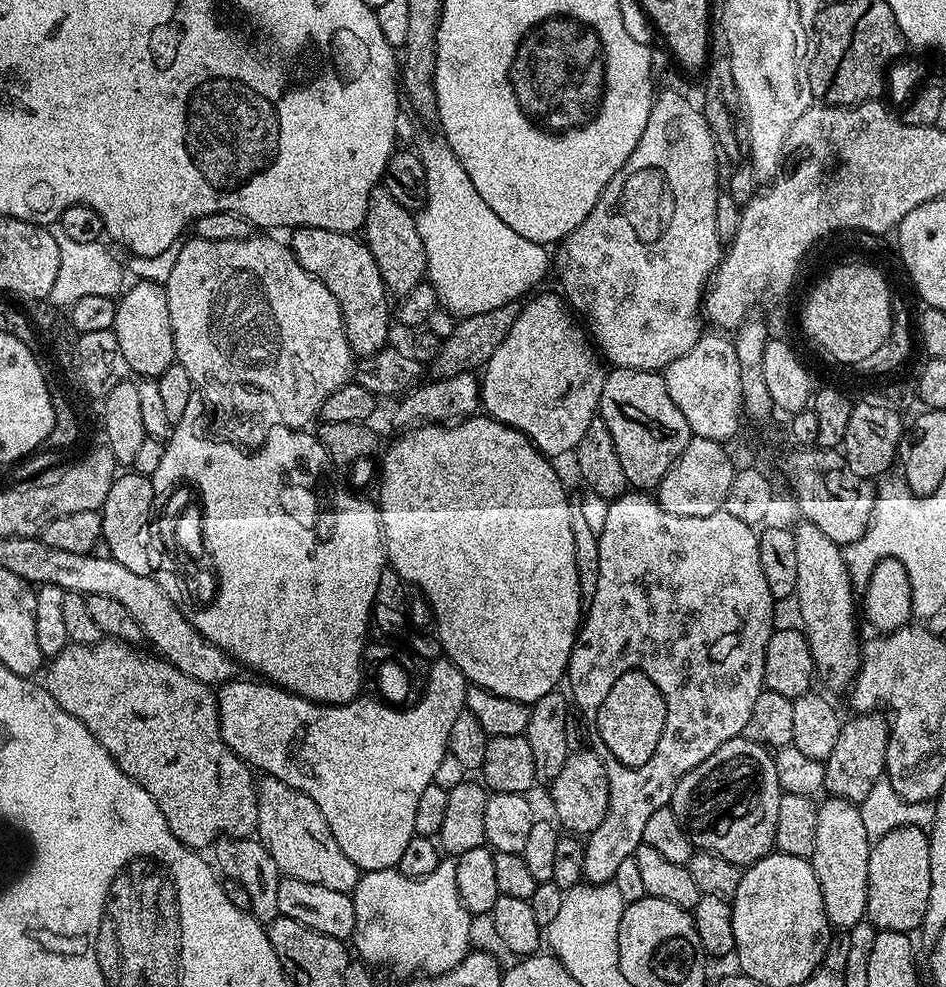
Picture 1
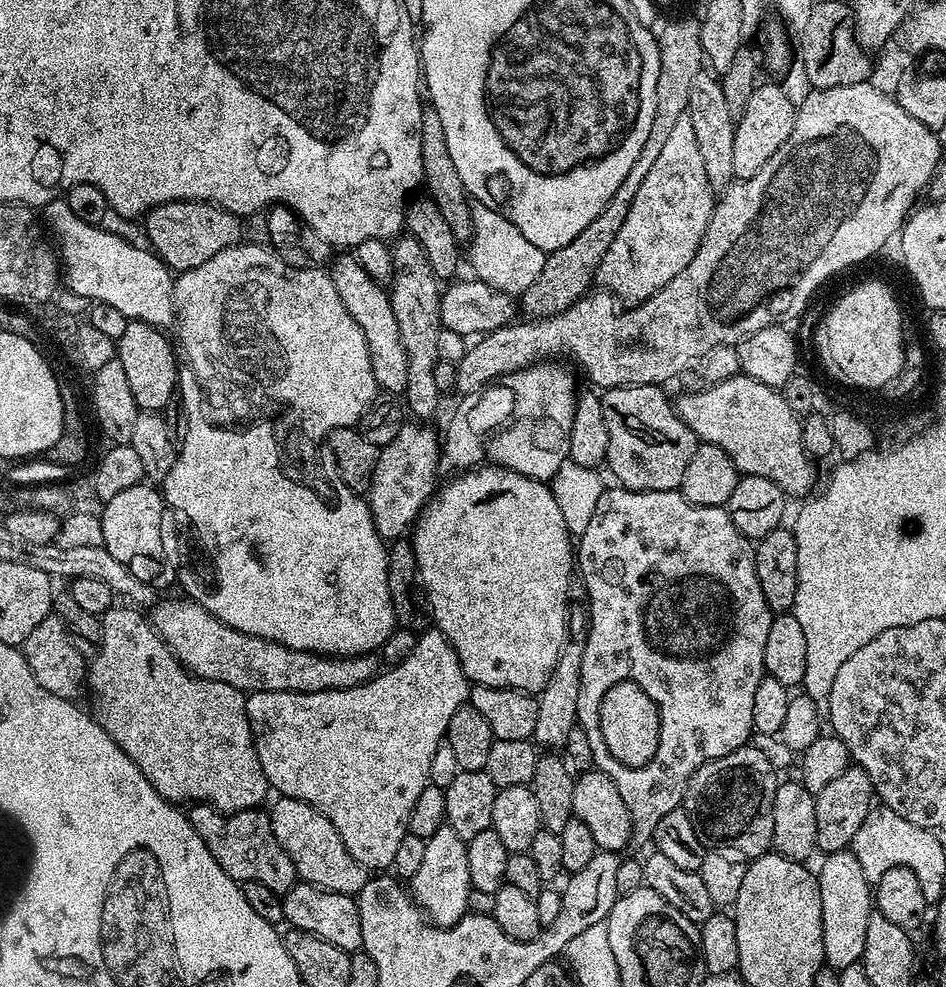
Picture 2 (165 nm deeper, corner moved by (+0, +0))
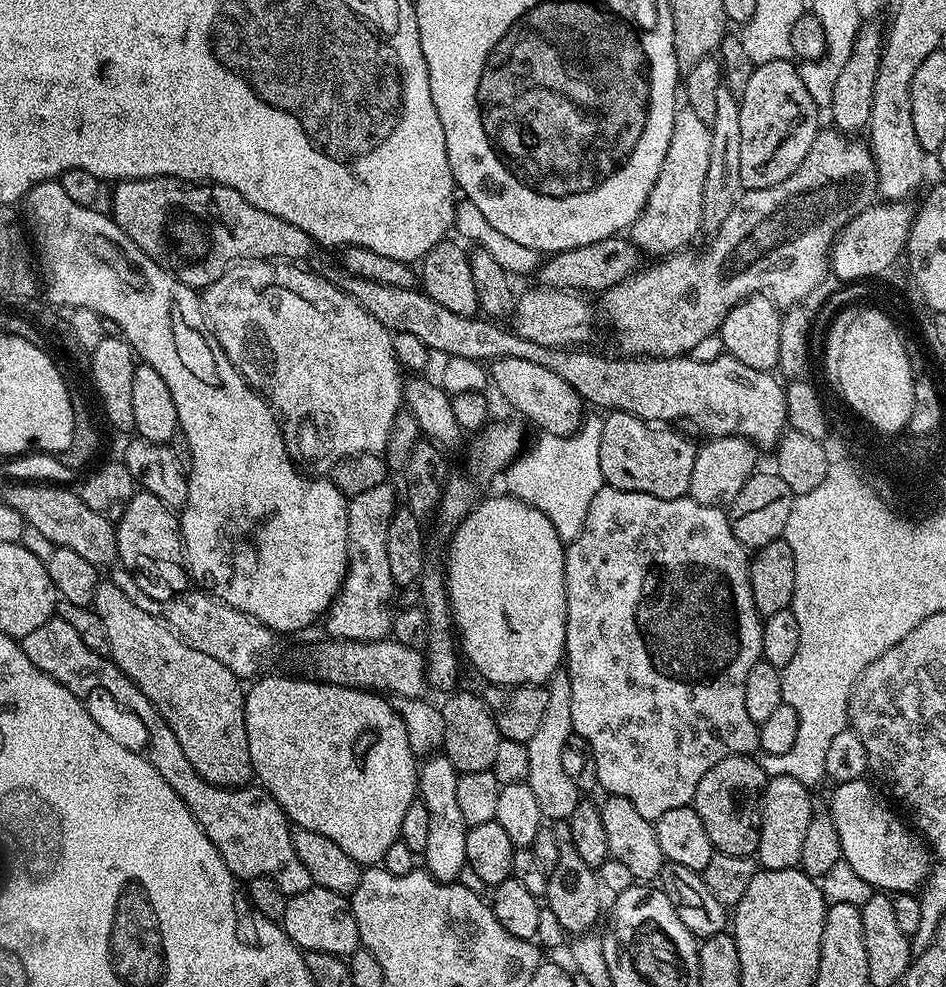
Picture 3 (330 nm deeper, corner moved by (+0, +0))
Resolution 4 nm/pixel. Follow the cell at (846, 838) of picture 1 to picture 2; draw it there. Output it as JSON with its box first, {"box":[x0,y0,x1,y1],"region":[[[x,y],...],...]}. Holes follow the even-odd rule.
{"box":[818,850,874,970],"region":[[[850,850],[830,852],[823,857],[818,879],[822,898],[822,946],[824,963],[839,970],[864,959],[866,926],[874,914],[874,888],[862,870],[862,862]]]}

